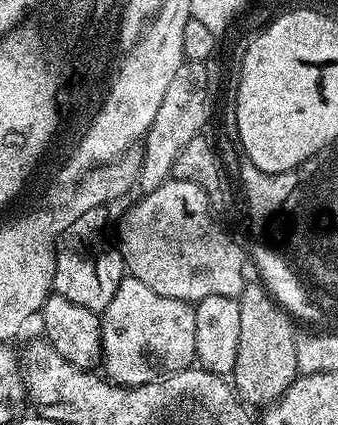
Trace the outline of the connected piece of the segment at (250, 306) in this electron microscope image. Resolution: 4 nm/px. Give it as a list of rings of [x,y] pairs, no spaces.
[[[261,282],[246,283],[237,305],[239,306],[239,346],[235,354],[231,383],[238,397],[246,405],[275,404],[299,376],[288,320],[285,320],[280,304]]]

